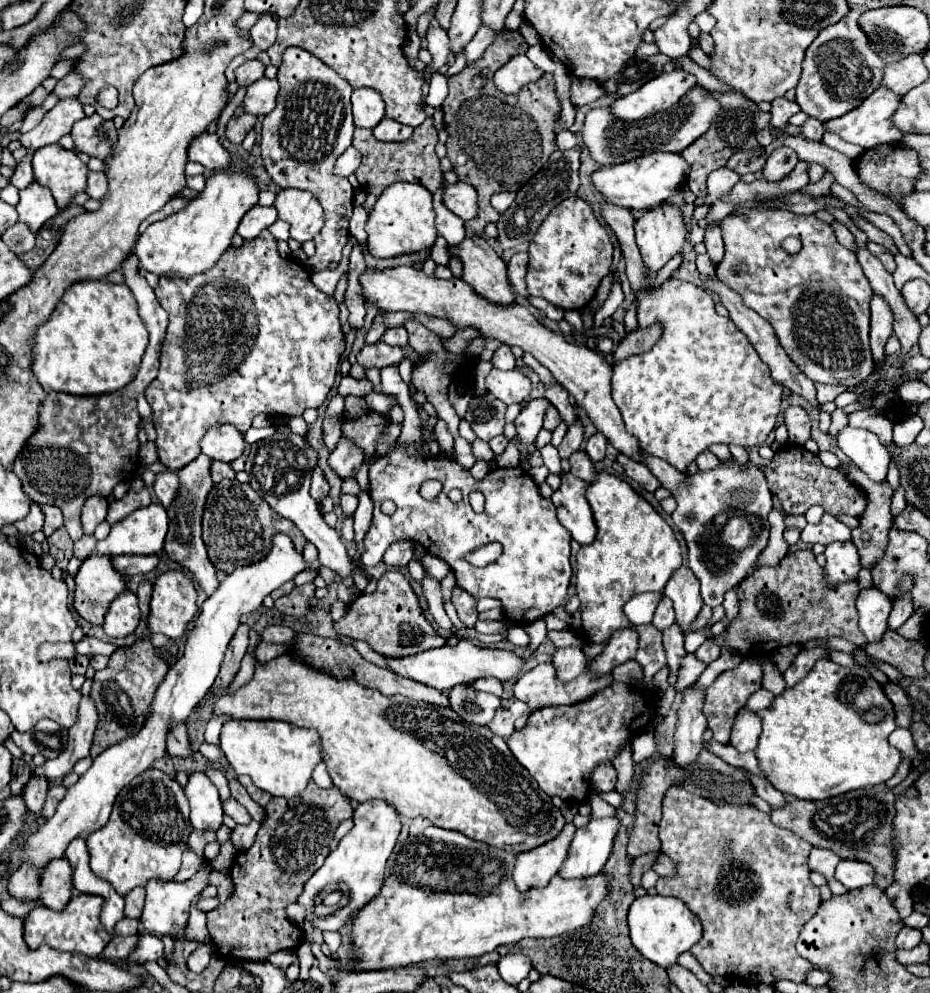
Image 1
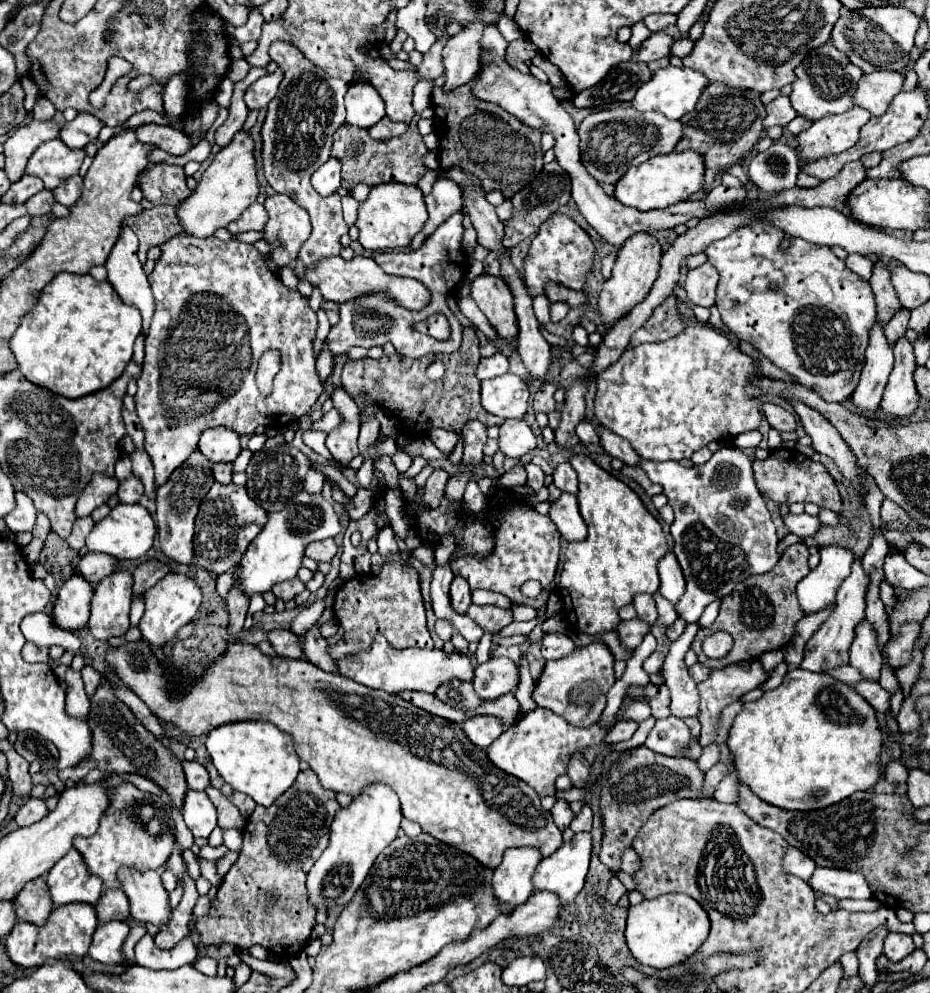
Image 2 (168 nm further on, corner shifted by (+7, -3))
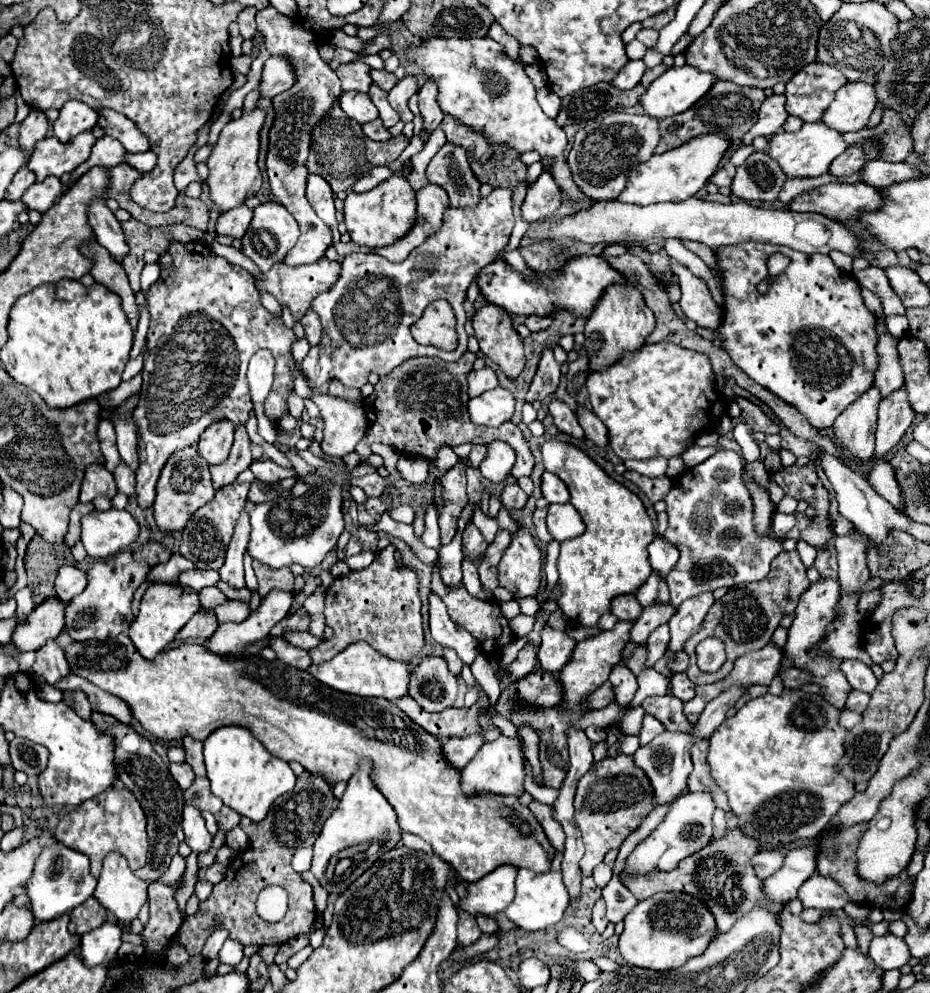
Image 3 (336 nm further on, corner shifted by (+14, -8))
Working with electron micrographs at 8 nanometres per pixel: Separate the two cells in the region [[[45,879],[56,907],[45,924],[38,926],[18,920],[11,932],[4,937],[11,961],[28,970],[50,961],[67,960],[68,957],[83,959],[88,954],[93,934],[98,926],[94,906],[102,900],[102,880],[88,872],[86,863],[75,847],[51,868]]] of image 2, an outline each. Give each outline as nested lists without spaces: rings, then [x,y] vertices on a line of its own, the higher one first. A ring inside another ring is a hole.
[[[75,847],[45,875],[49,893],[56,906],[81,902],[93,907],[102,900],[102,880],[88,872]]]
[[[73,902],[56,906],[42,926],[18,920],[4,937],[4,943],[14,964],[32,970],[50,961],[67,960],[68,957],[83,959],[88,954],[97,926],[97,914],[93,905]]]

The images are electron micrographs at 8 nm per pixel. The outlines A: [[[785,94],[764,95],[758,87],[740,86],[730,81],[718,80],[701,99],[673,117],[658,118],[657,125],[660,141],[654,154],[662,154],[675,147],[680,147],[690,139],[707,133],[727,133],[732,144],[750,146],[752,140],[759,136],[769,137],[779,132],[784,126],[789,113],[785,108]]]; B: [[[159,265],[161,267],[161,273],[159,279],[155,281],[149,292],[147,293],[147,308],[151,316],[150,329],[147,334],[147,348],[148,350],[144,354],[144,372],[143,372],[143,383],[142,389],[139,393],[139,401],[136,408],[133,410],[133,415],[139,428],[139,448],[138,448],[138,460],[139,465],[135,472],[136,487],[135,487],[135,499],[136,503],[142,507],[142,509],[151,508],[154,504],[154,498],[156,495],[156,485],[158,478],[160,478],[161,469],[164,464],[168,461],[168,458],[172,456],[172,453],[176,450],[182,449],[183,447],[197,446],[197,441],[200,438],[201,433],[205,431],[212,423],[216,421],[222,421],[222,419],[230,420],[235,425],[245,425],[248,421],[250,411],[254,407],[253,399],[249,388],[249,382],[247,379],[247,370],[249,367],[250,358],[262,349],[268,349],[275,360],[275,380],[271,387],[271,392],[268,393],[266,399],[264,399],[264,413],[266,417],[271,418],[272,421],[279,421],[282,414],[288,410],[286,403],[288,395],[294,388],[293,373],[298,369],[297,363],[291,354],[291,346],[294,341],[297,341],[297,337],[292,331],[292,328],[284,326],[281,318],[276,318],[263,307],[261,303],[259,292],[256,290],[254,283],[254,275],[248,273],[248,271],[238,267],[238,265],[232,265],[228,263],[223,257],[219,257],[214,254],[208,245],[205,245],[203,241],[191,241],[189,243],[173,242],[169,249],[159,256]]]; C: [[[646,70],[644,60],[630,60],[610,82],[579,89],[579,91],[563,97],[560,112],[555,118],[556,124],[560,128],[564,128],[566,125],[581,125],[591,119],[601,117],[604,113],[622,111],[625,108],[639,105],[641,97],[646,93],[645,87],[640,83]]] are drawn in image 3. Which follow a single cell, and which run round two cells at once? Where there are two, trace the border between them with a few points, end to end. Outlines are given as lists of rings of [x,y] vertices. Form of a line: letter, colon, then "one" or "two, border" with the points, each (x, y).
A: two, border (766, 96), (757, 112), (756, 121), (741, 137), (741, 145)
B: one
C: two, border (609, 82), (613, 87), (621, 91), (627, 90), (638, 83), (640, 84)

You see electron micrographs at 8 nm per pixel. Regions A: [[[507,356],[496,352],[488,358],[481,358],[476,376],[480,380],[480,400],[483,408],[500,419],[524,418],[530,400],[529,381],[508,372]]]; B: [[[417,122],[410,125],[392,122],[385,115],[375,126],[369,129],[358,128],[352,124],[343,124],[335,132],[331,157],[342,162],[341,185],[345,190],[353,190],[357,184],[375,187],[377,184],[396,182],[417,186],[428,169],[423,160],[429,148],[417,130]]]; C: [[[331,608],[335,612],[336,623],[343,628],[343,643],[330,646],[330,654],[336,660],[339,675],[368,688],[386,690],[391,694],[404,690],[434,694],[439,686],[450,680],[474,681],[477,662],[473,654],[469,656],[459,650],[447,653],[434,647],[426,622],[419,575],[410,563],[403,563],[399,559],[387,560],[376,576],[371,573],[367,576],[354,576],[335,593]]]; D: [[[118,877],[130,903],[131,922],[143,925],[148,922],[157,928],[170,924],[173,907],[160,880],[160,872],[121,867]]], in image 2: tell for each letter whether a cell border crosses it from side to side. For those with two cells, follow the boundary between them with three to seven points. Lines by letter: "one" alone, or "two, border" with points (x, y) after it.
A: two, border (507, 372), (493, 377), (480, 381)
B: two, border (409, 125), (397, 137), (381, 140), (370, 137), (367, 133), (368, 129)
C: two, border (434, 647), (398, 649), (391, 646), (382, 636), (376, 636), (366, 649), (336, 660)
D: one

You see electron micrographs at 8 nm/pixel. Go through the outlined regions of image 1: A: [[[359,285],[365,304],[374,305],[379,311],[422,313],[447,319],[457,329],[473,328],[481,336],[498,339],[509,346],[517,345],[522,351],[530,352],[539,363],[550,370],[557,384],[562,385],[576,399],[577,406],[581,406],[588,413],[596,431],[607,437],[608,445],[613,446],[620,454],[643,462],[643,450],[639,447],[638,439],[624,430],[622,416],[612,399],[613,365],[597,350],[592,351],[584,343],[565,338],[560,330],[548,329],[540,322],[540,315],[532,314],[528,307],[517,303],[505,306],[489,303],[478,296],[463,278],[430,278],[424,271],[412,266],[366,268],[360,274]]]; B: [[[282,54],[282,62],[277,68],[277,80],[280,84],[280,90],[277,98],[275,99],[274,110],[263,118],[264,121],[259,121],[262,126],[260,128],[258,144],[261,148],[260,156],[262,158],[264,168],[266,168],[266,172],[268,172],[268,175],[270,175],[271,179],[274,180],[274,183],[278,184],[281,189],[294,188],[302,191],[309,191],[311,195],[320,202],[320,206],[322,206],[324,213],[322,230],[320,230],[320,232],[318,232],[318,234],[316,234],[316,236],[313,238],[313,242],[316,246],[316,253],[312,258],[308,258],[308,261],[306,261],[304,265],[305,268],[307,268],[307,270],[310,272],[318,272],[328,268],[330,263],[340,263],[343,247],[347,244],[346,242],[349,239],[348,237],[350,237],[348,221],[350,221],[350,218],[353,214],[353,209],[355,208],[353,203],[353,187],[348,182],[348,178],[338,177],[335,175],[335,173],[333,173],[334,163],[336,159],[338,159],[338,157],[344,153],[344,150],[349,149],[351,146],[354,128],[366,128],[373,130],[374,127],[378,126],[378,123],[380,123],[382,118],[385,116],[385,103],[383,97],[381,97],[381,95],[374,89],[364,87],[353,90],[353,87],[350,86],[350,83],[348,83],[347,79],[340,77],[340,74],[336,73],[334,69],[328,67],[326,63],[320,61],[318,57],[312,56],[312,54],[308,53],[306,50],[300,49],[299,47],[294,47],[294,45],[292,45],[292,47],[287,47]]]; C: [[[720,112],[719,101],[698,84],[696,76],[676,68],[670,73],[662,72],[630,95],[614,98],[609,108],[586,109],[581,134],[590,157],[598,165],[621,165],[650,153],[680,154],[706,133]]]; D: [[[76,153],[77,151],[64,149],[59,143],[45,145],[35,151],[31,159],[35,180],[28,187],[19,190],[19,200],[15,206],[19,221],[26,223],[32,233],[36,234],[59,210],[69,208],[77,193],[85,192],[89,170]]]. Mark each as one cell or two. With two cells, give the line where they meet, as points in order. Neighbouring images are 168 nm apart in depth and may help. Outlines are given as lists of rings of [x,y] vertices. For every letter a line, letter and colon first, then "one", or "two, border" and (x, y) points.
A: one
B: two, border (353, 90), (350, 96), (350, 108), (355, 127)
C: two, border (697, 84), (678, 102), (651, 116), (638, 120), (619, 119), (612, 114), (609, 107)
D: two, border (35, 181), (43, 184), (51, 192), (51, 196), (59, 209)

